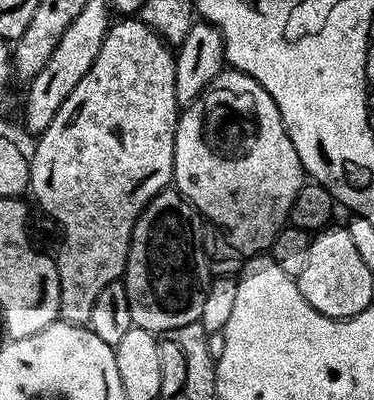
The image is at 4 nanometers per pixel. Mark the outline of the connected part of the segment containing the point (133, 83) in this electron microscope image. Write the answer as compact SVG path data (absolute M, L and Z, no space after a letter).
M117 20L105 32L91 71L75 83L75 91L67 95L55 119L36 138L37 146L29 157L29 189L61 224L65 236L65 246L55 257L61 288L60 316L74 323L88 322L99 291L124 274L135 218L173 180L173 143L179 116L175 95L177 58L174 50L141 20Z

